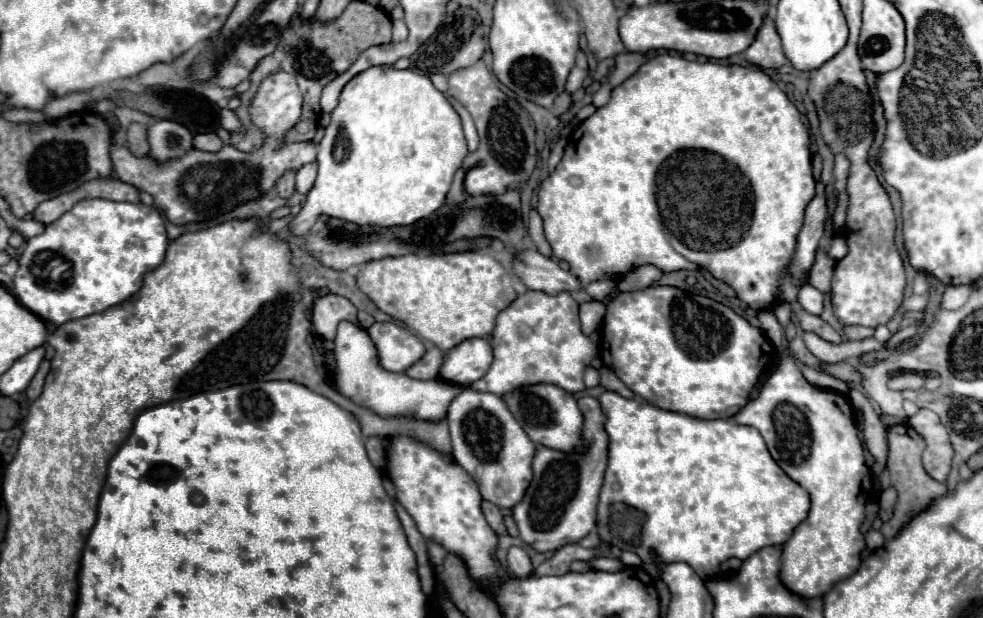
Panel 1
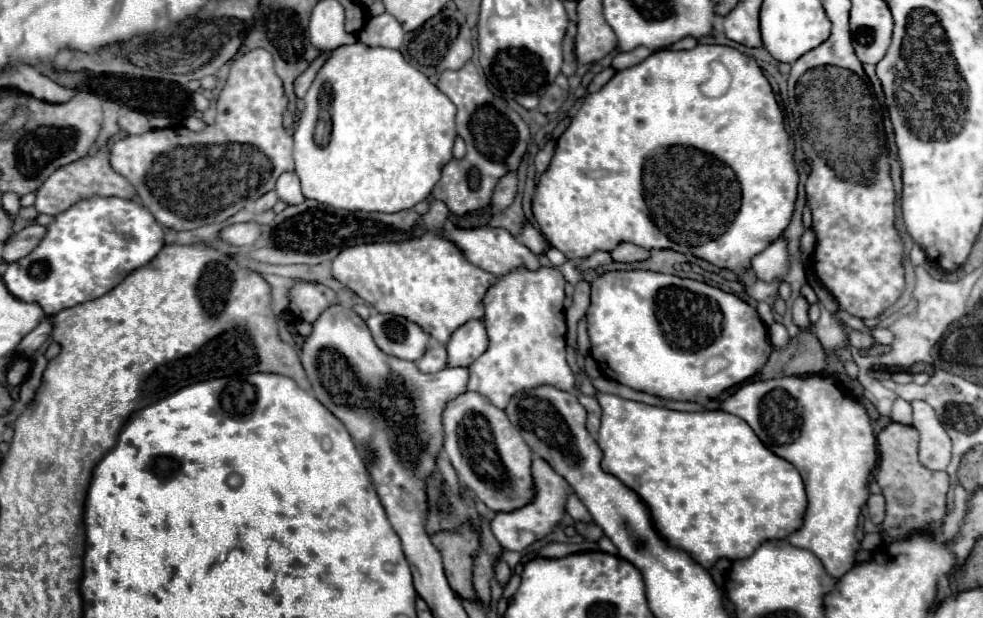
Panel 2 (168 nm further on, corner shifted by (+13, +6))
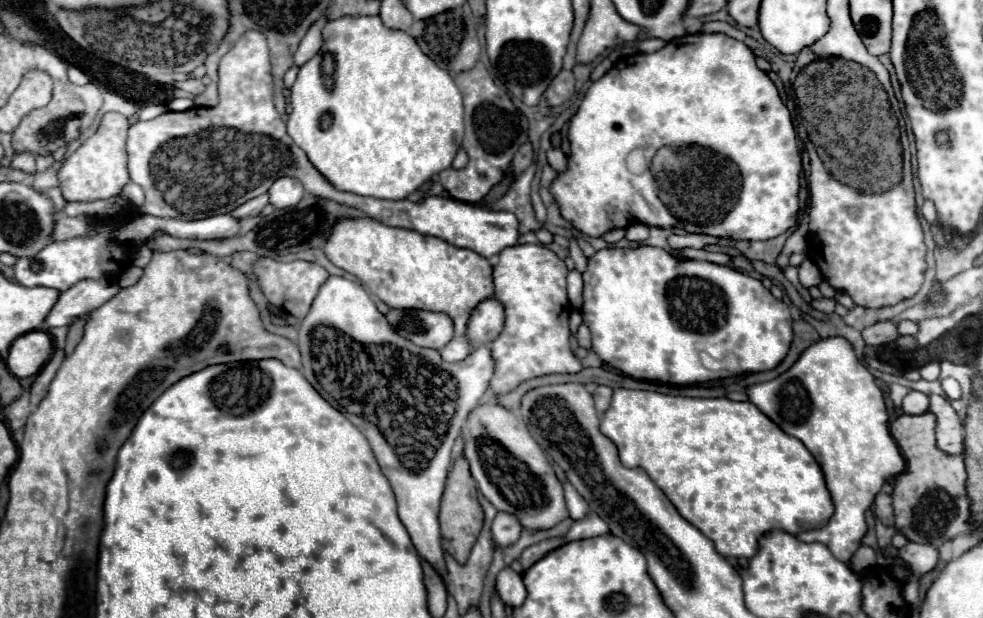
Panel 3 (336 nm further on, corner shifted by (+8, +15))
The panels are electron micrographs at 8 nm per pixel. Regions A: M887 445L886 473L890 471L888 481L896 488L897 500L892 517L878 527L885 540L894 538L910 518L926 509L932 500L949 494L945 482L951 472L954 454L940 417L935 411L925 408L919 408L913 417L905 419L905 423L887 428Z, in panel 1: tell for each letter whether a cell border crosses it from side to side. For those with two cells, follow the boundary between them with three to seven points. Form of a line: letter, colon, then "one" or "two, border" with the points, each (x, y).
A: two, border (905, 423), (923, 438), (925, 447), (920, 455), (923, 468), (933, 478), (944, 483)

